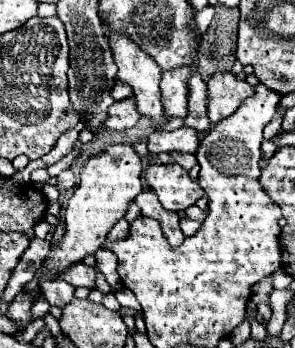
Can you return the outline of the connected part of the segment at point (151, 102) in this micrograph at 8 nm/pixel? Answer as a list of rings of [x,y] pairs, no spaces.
[[[107,31],[105,35],[109,39],[113,59],[117,65],[117,79],[127,83],[129,87],[133,87],[139,115],[153,119],[153,129],[161,129],[169,121],[167,115],[163,115],[163,103],[161,103],[161,95],[159,95],[159,81],[161,81],[163,71],[157,67],[155,61],[151,61],[151,57],[145,51],[139,51],[139,47],[127,35],[121,35],[119,31]]]

